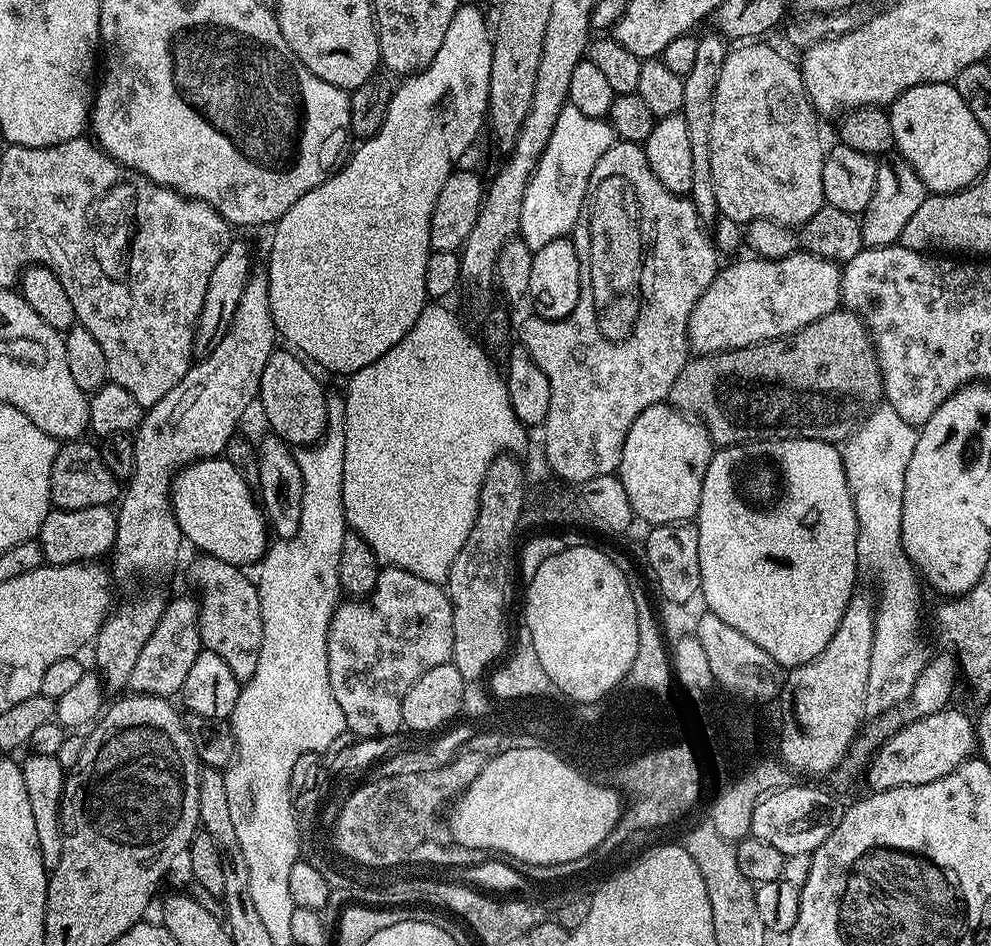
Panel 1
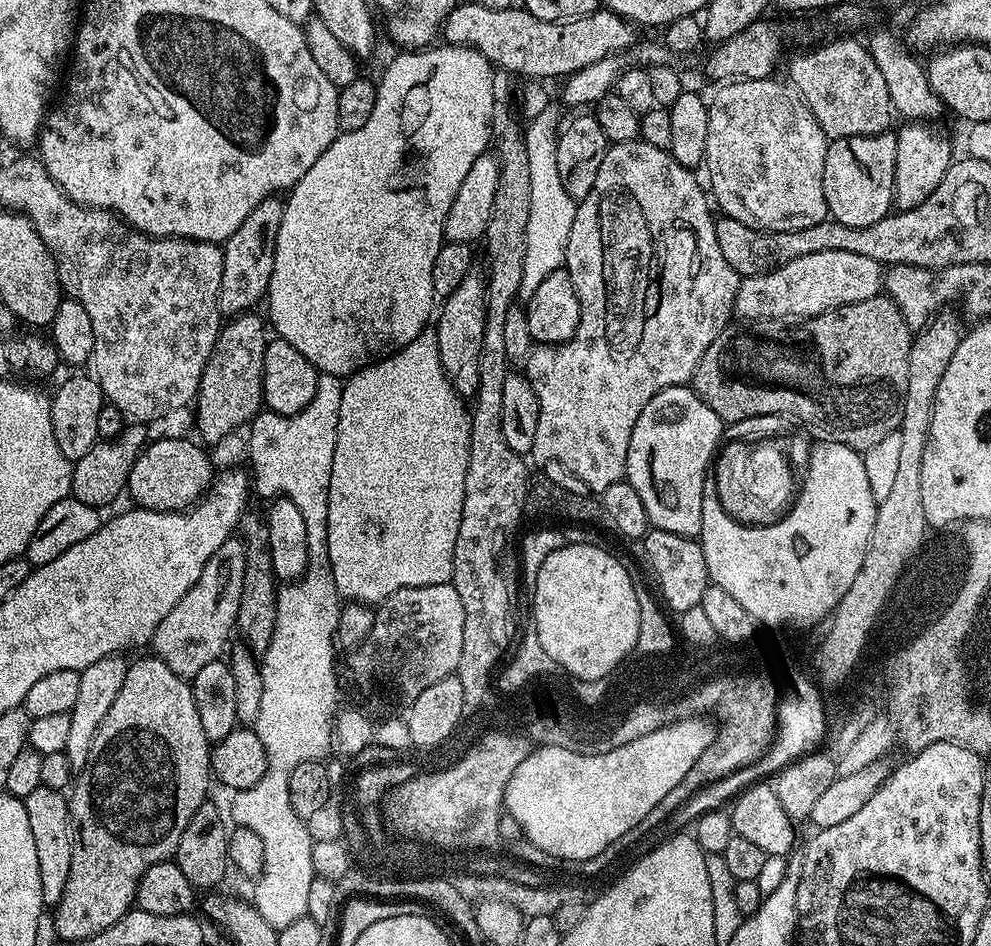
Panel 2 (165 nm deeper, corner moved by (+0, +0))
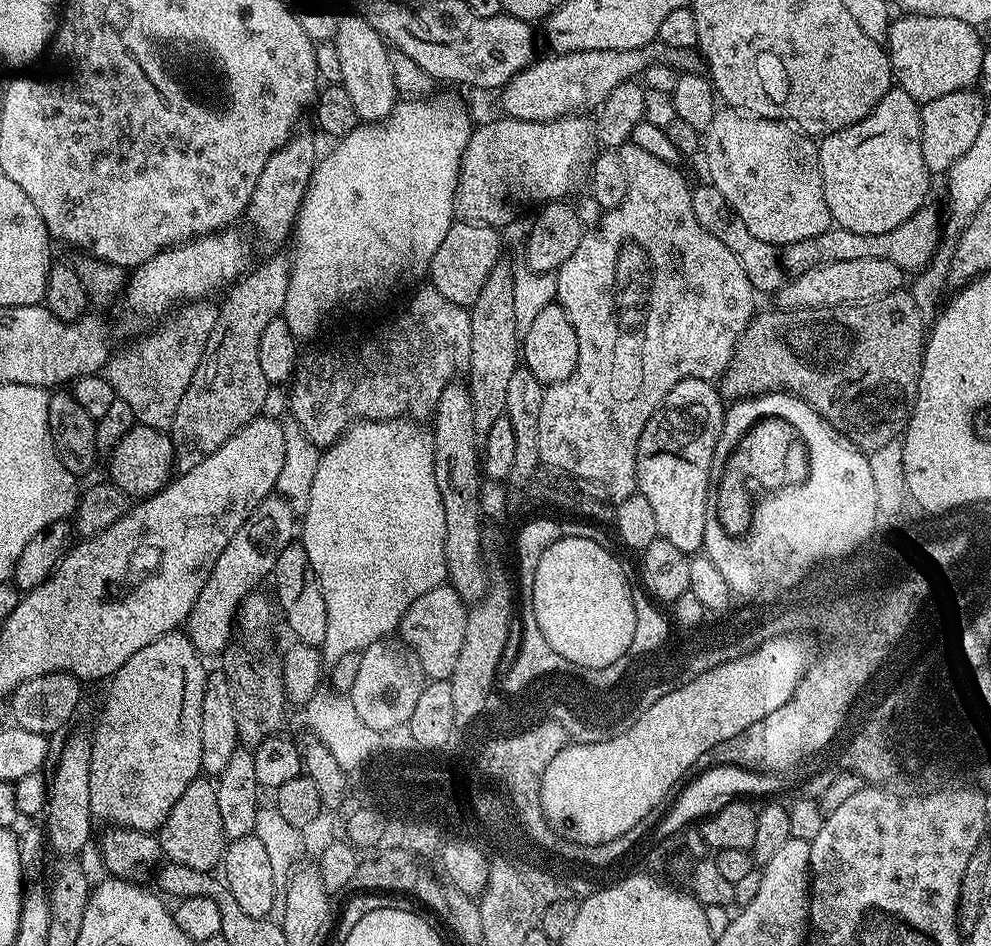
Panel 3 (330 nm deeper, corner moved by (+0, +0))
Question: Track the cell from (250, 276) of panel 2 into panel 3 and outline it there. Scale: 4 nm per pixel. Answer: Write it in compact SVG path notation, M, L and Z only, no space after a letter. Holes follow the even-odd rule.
M297 131L270 158L270 162L262 166L262 174L258 174L258 186L254 186L254 194L248 203L246 220L252 223L251 235L254 237L255 247L257 244L264 254L279 253L283 249L280 247L289 243L300 203L304 201L304 192L308 189L317 163L315 138L308 132Z

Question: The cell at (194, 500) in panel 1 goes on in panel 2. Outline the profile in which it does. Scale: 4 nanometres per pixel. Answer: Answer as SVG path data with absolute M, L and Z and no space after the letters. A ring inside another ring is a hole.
M168 436L165 440L155 440L145 447L134 462L129 474L127 495L132 495L131 503L138 508L155 512L183 512L191 508L212 485L214 465L211 455L195 439L179 440L176 436Z

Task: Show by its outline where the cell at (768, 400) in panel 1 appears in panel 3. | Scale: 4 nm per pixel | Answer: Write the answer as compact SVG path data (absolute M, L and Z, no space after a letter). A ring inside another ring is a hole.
M911 291L891 292L889 296L863 304L837 304L835 308L793 308L771 311L757 311L740 336L740 341L736 343L736 349L728 363L728 369L718 380L718 391L721 397L733 401L743 400L746 396L761 396L764 392L789 392L791 396L806 401L822 419L830 422L835 432L846 437L853 446L865 454L878 450L878 446L886 446L886 442L897 439L903 433L908 426L908 420L912 417L912 407L916 401L926 339L926 317L918 310Z

